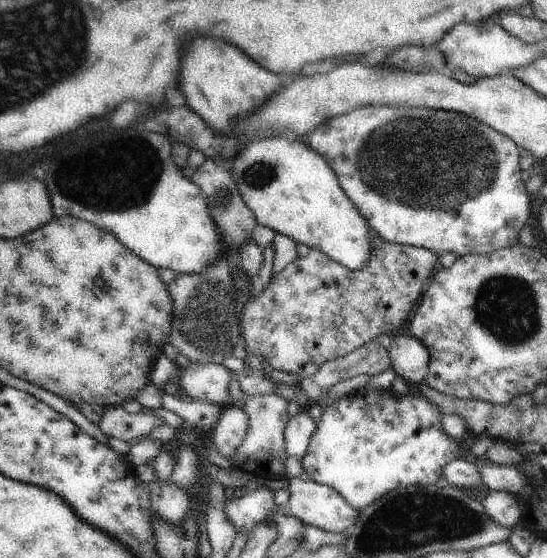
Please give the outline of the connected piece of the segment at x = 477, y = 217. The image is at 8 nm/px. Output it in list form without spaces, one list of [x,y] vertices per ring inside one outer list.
[[[366,105],[362,109],[356,109],[352,113],[334,117],[328,123],[316,127],[305,139],[305,142],[332,168],[348,199],[354,202],[356,209],[360,211],[360,215],[366,219],[366,223],[369,223],[372,232],[378,234],[388,243],[430,249],[430,251],[434,251],[438,255],[438,258],[442,257],[444,253],[456,253],[456,255],[461,256],[466,254],[487,254],[519,243],[520,230],[524,227],[525,219],[530,214],[530,207],[528,206],[530,197],[525,186],[524,172],[520,170],[520,158],[524,151],[510,137],[498,133],[485,123],[476,121],[473,117],[455,111]]]

